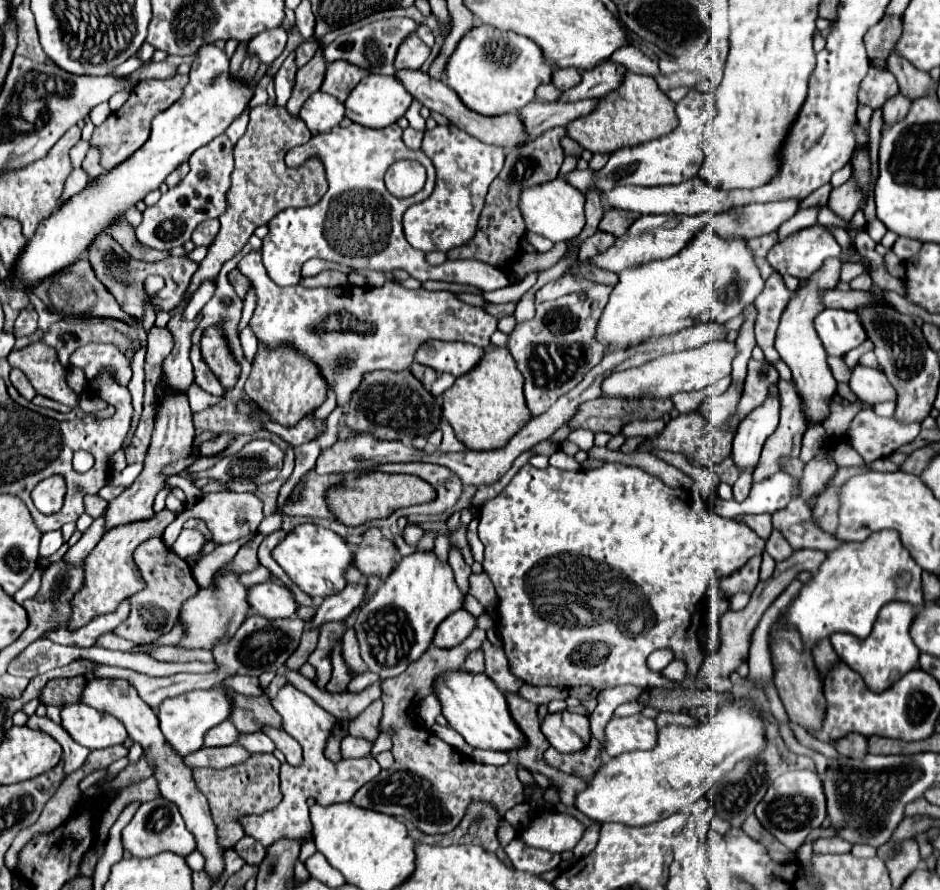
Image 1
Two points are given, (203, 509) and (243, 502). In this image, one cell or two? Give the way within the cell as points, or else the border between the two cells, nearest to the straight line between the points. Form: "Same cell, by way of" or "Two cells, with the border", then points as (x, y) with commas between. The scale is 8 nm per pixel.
Same cell, by way of (223, 506)

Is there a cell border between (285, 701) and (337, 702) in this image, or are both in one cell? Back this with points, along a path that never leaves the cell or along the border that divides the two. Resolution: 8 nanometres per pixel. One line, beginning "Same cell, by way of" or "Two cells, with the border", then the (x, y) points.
Two cells, with the border (289, 684), (294, 685), (299, 691), (306, 693), (315, 703), (318, 703), (325, 711), (337, 717), (338, 720)

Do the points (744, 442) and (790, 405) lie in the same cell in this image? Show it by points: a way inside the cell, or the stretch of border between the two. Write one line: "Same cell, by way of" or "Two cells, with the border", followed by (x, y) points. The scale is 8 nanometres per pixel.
Two cells, with the border (753, 474), (755, 469), (758, 469), (764, 442), (767, 440), (767, 437), (770, 437), (777, 430), (780, 421), (780, 401), (777, 396), (776, 385)

